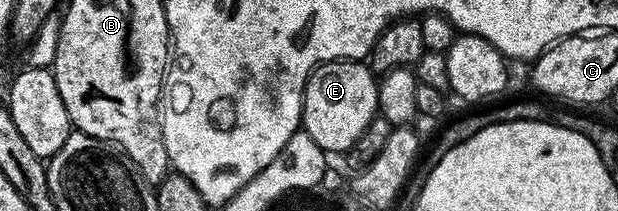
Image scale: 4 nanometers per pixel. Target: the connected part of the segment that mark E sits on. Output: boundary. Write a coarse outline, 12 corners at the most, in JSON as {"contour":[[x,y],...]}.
{"contour":[[365,61],[324,62],[302,97],[301,129],[345,155],[378,113]]}

